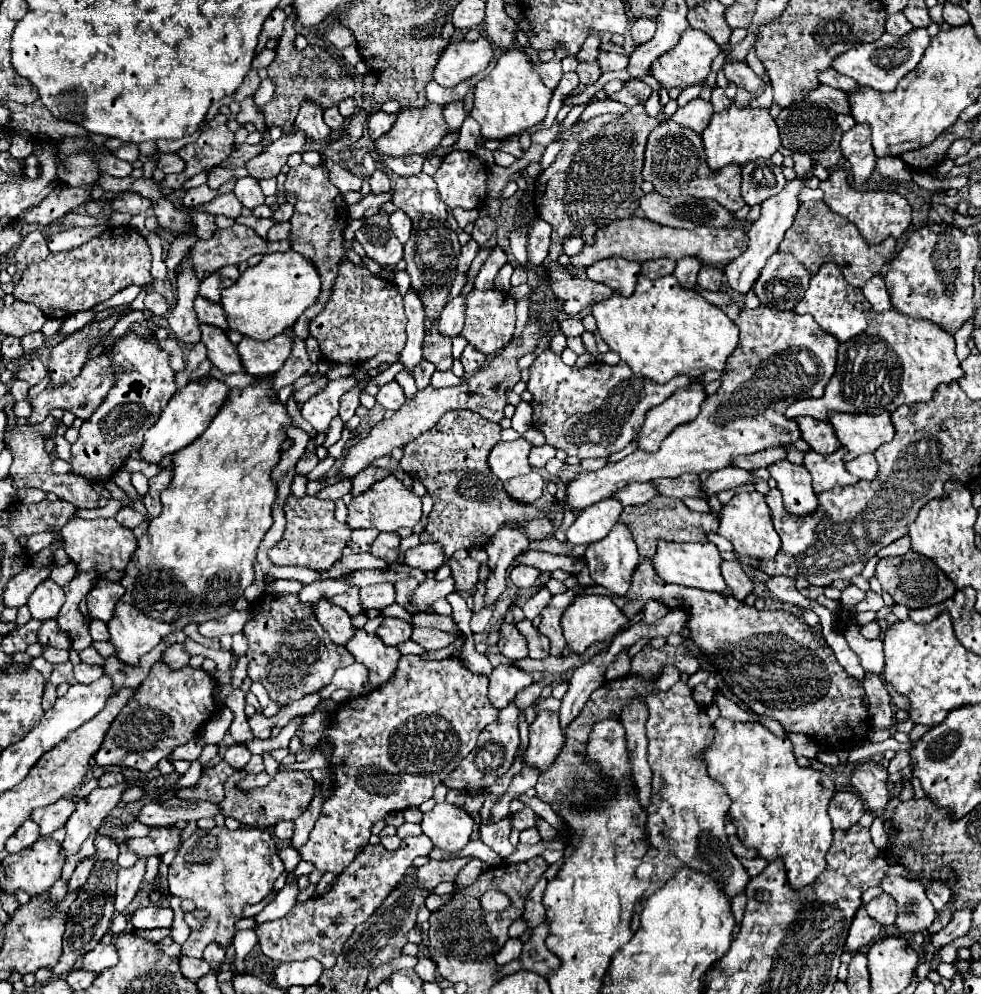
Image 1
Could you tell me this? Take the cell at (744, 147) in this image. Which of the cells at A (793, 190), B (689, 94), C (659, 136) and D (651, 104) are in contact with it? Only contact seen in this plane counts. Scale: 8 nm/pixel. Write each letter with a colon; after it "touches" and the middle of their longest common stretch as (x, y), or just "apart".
A: apart
B: apart
C: touches (706, 161)
D: apart

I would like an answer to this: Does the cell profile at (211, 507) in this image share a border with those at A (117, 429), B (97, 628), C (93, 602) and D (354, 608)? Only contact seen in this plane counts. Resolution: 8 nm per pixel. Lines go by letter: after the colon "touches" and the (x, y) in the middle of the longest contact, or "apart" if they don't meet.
A: apart
B: touches (108, 631)
C: touches (117, 600)
D: apart

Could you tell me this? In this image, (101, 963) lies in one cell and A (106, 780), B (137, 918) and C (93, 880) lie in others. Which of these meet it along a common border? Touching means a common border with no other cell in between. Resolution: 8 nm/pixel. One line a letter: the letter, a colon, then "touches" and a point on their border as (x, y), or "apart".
A: apart
B: apart
C: touches (86, 953)

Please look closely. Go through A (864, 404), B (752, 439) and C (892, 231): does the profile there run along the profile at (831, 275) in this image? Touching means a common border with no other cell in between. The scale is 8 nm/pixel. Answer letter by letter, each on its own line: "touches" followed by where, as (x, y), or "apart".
A: touches (862, 331)
B: touches (817, 324)
C: apart

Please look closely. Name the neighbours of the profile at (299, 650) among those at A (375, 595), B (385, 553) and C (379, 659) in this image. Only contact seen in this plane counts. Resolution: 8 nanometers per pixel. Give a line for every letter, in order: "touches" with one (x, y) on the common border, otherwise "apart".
A: apart
B: apart
C: touches (349, 652)

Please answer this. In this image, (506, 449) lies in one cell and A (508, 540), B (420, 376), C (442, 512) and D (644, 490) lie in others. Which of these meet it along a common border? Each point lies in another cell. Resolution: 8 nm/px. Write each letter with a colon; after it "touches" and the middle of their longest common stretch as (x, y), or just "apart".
A: apart
B: apart
C: touches (489, 465)
D: apart

